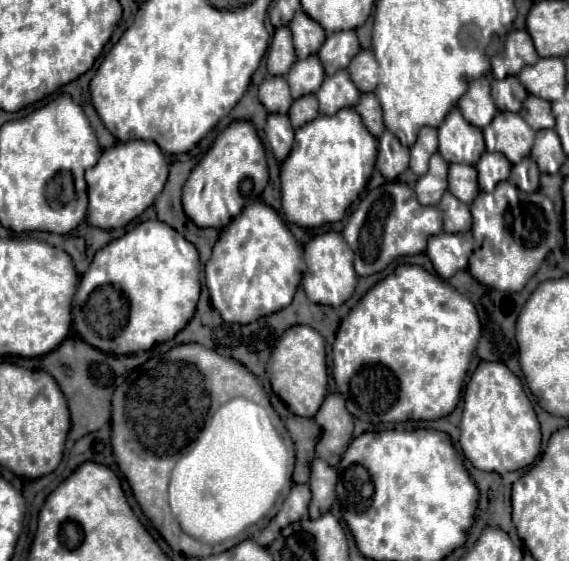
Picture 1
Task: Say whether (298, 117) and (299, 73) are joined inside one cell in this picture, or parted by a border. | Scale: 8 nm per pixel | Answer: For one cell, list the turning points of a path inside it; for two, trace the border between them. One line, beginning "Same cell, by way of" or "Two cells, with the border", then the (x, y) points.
Two cells, with the border (293, 100), (299, 99), (304, 95), (316, 94)

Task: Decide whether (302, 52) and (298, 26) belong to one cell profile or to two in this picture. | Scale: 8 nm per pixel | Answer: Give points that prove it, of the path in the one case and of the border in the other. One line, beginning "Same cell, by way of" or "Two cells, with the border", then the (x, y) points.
Same cell, by way of (303, 39)

